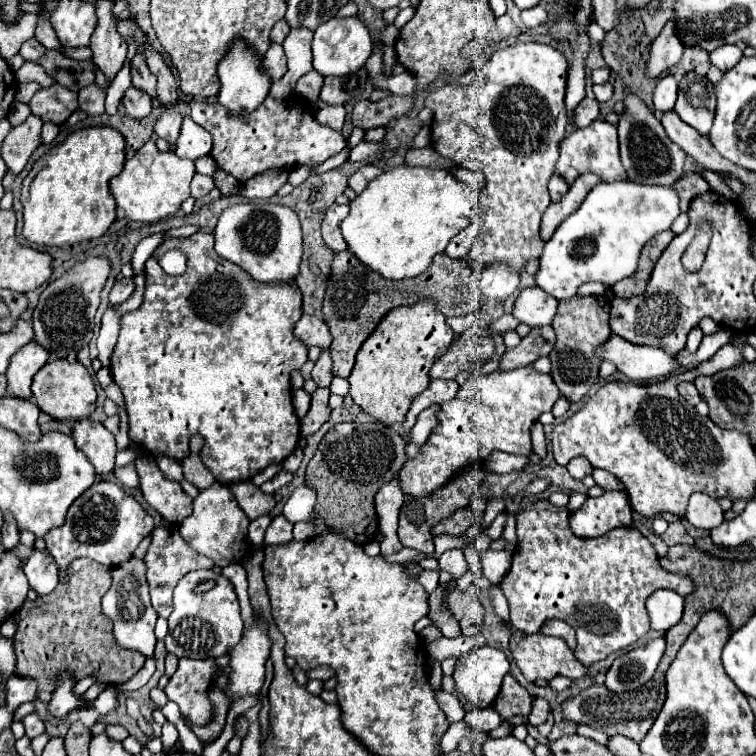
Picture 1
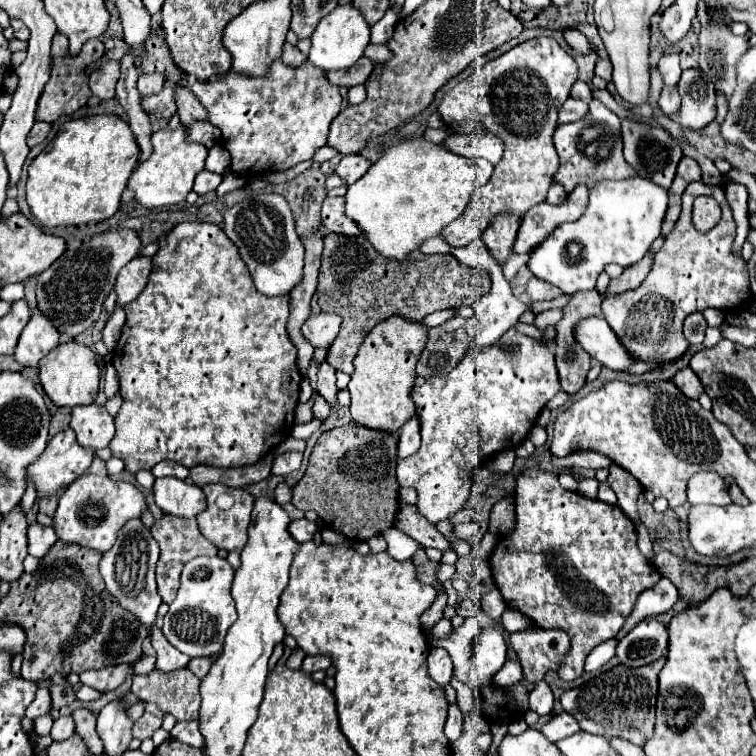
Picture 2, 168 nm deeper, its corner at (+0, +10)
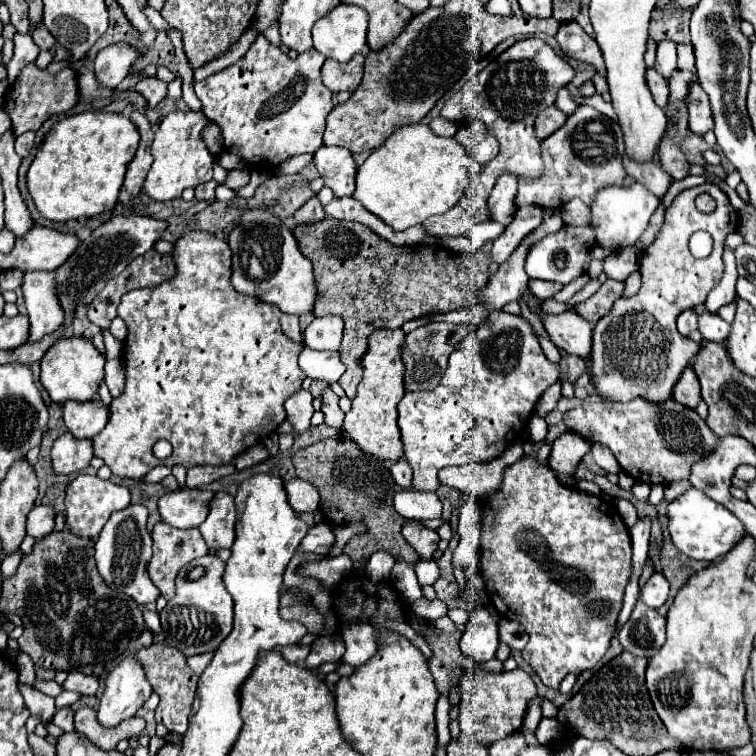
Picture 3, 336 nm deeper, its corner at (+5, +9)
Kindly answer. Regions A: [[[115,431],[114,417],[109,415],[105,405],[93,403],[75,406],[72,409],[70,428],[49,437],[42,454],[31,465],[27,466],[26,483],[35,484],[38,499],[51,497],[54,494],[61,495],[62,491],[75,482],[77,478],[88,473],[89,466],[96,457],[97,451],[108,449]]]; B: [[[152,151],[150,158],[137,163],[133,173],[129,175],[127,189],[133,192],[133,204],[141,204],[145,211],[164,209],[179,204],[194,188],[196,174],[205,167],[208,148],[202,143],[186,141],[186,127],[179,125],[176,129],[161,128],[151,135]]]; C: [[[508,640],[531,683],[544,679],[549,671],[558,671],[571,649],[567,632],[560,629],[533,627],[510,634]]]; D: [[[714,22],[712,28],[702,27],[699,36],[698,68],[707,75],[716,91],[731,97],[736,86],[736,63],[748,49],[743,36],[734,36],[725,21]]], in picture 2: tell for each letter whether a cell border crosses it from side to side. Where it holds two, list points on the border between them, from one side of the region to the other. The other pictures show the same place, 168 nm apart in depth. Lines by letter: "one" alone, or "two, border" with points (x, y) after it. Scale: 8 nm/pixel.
A: two, border (70, 427), (74, 432), (76, 440), (95, 453)
B: one
C: one
D: one

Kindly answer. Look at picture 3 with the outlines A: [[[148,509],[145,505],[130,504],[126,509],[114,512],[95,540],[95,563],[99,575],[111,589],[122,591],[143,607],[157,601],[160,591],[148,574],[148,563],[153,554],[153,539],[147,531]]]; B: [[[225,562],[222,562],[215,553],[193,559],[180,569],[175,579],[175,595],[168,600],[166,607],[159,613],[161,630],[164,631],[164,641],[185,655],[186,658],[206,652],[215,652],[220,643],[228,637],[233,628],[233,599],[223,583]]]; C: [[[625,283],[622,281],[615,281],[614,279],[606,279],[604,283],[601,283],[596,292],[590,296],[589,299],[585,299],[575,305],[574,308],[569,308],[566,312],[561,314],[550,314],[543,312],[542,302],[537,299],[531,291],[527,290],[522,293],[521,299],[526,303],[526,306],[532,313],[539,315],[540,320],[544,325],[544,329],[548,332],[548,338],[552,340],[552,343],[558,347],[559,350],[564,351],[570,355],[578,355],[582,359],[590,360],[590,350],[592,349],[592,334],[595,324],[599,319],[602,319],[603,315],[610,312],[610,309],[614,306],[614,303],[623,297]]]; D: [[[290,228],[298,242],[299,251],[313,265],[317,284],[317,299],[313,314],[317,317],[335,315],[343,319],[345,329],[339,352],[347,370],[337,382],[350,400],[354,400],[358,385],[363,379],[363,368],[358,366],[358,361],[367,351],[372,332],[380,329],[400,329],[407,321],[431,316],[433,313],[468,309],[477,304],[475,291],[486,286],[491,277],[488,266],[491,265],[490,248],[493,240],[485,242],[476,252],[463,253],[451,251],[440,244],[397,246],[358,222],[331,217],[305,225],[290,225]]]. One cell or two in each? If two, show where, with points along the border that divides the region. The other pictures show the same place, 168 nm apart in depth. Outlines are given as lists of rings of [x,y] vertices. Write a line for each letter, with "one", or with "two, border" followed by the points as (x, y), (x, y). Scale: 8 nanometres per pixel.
A: one
B: one
C: two, border (572, 309), (583, 316), (594, 324)
D: one

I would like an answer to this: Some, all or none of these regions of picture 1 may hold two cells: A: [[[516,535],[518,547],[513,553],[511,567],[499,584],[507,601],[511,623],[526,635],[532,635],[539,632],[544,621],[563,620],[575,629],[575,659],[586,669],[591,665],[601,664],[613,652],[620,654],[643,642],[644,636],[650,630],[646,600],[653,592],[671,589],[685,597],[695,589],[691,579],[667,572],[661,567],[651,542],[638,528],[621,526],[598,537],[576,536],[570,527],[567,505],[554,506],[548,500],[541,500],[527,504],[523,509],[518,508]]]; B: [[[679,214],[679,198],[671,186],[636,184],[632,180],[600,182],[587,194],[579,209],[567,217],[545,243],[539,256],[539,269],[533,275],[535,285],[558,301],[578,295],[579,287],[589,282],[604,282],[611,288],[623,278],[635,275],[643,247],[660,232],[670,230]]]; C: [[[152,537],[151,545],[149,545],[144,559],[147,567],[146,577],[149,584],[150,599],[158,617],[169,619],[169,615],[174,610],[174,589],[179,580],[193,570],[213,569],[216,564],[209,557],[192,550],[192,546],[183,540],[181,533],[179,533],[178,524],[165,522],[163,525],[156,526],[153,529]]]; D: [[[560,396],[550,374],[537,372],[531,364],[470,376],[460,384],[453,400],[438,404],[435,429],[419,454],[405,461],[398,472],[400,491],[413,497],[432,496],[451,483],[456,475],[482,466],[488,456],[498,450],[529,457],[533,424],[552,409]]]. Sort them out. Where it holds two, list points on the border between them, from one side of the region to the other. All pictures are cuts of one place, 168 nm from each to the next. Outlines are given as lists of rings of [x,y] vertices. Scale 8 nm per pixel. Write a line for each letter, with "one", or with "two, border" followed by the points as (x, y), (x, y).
A: one
B: one
C: one
D: one

